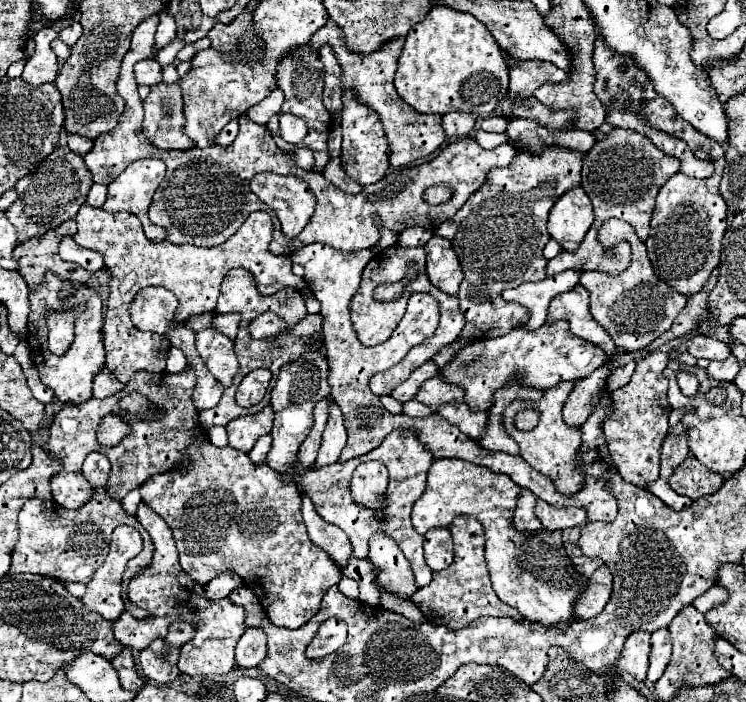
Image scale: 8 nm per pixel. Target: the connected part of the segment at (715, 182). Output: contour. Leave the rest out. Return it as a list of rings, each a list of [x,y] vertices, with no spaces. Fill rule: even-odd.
[[[724,159],[716,161],[714,173],[706,179],[676,173],[668,179],[668,183],[660,189],[656,197],[650,235],[646,239],[648,257],[652,261],[654,273],[686,297],[698,293],[708,281],[710,273],[720,263],[722,237],[726,231],[728,217],[726,203],[722,201],[722,195],[718,191],[722,171]]]

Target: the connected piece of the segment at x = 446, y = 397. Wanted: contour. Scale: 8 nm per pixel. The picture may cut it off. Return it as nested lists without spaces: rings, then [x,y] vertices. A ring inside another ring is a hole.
[[[438,375],[422,383],[420,391],[416,393],[416,401],[428,405],[432,413],[436,413],[442,405],[452,401],[462,401],[462,389],[458,385],[446,385],[444,381],[438,381]]]

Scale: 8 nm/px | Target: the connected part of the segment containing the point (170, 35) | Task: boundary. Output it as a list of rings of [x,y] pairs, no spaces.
[[[160,11],[158,17],[160,17],[160,25],[156,31],[156,45],[158,49],[162,49],[168,43],[172,43],[172,39],[176,37],[176,23],[174,23],[174,17],[166,11]]]

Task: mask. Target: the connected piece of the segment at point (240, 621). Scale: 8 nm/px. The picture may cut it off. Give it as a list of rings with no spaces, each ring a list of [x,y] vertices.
[[[146,503],[138,505],[136,511],[138,523],[150,533],[154,543],[154,557],[148,567],[144,567],[136,577],[132,577],[128,585],[128,599],[144,609],[150,607],[150,617],[136,619],[130,613],[122,613],[120,619],[114,623],[114,639],[134,651],[146,649],[154,639],[166,637],[168,627],[178,621],[188,621],[194,627],[194,637],[182,645],[182,657],[180,657],[180,671],[192,677],[200,675],[226,675],[234,667],[234,649],[242,633],[246,631],[246,611],[240,605],[234,605],[230,597],[210,601],[206,597],[206,589],[198,589],[202,585],[190,581],[190,575],[180,567],[178,552],[170,527],[164,523],[164,519],[154,513]]]

